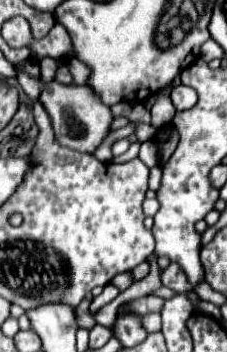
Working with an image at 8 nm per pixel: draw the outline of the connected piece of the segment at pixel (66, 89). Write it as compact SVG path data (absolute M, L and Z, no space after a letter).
M51 81L49 85L45 85L39 101L51 117L55 139L63 147L69 147L79 153L95 153L95 149L111 133L113 113L107 105L103 105L103 101L99 101L99 97L95 97L95 93L91 93L89 85L63 85Z

